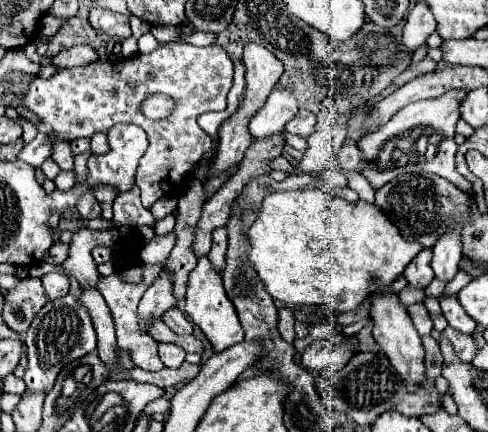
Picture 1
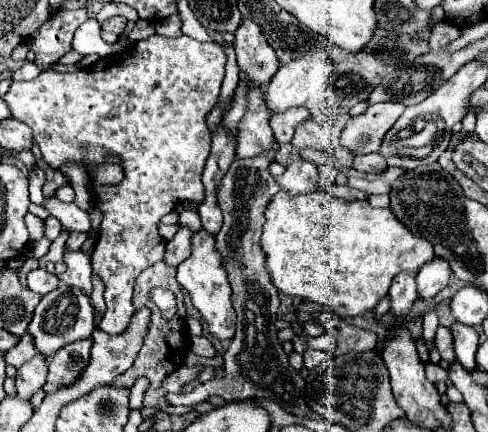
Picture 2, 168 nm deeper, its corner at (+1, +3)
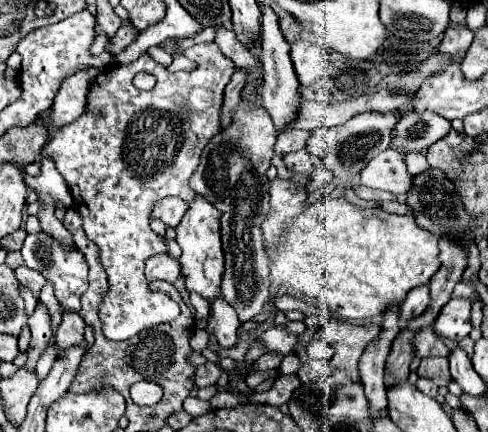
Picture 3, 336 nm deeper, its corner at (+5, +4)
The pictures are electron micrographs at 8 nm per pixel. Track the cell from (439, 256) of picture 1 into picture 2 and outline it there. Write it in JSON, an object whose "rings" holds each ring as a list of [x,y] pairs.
{"rings":[[[433,258],[429,260],[417,274],[417,294],[423,300],[433,298],[437,292],[441,292],[447,286],[447,280],[451,276],[451,266],[445,258]]]}

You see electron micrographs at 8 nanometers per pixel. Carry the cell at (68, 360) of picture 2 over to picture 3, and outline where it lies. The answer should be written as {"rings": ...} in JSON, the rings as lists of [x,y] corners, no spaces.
{"rings":[[[65,311],[63,321],[55,335],[57,337],[57,353],[61,355],[61,349],[65,345],[77,345],[77,341],[83,341],[83,331],[85,331],[85,323],[79,317],[79,313]]]}

